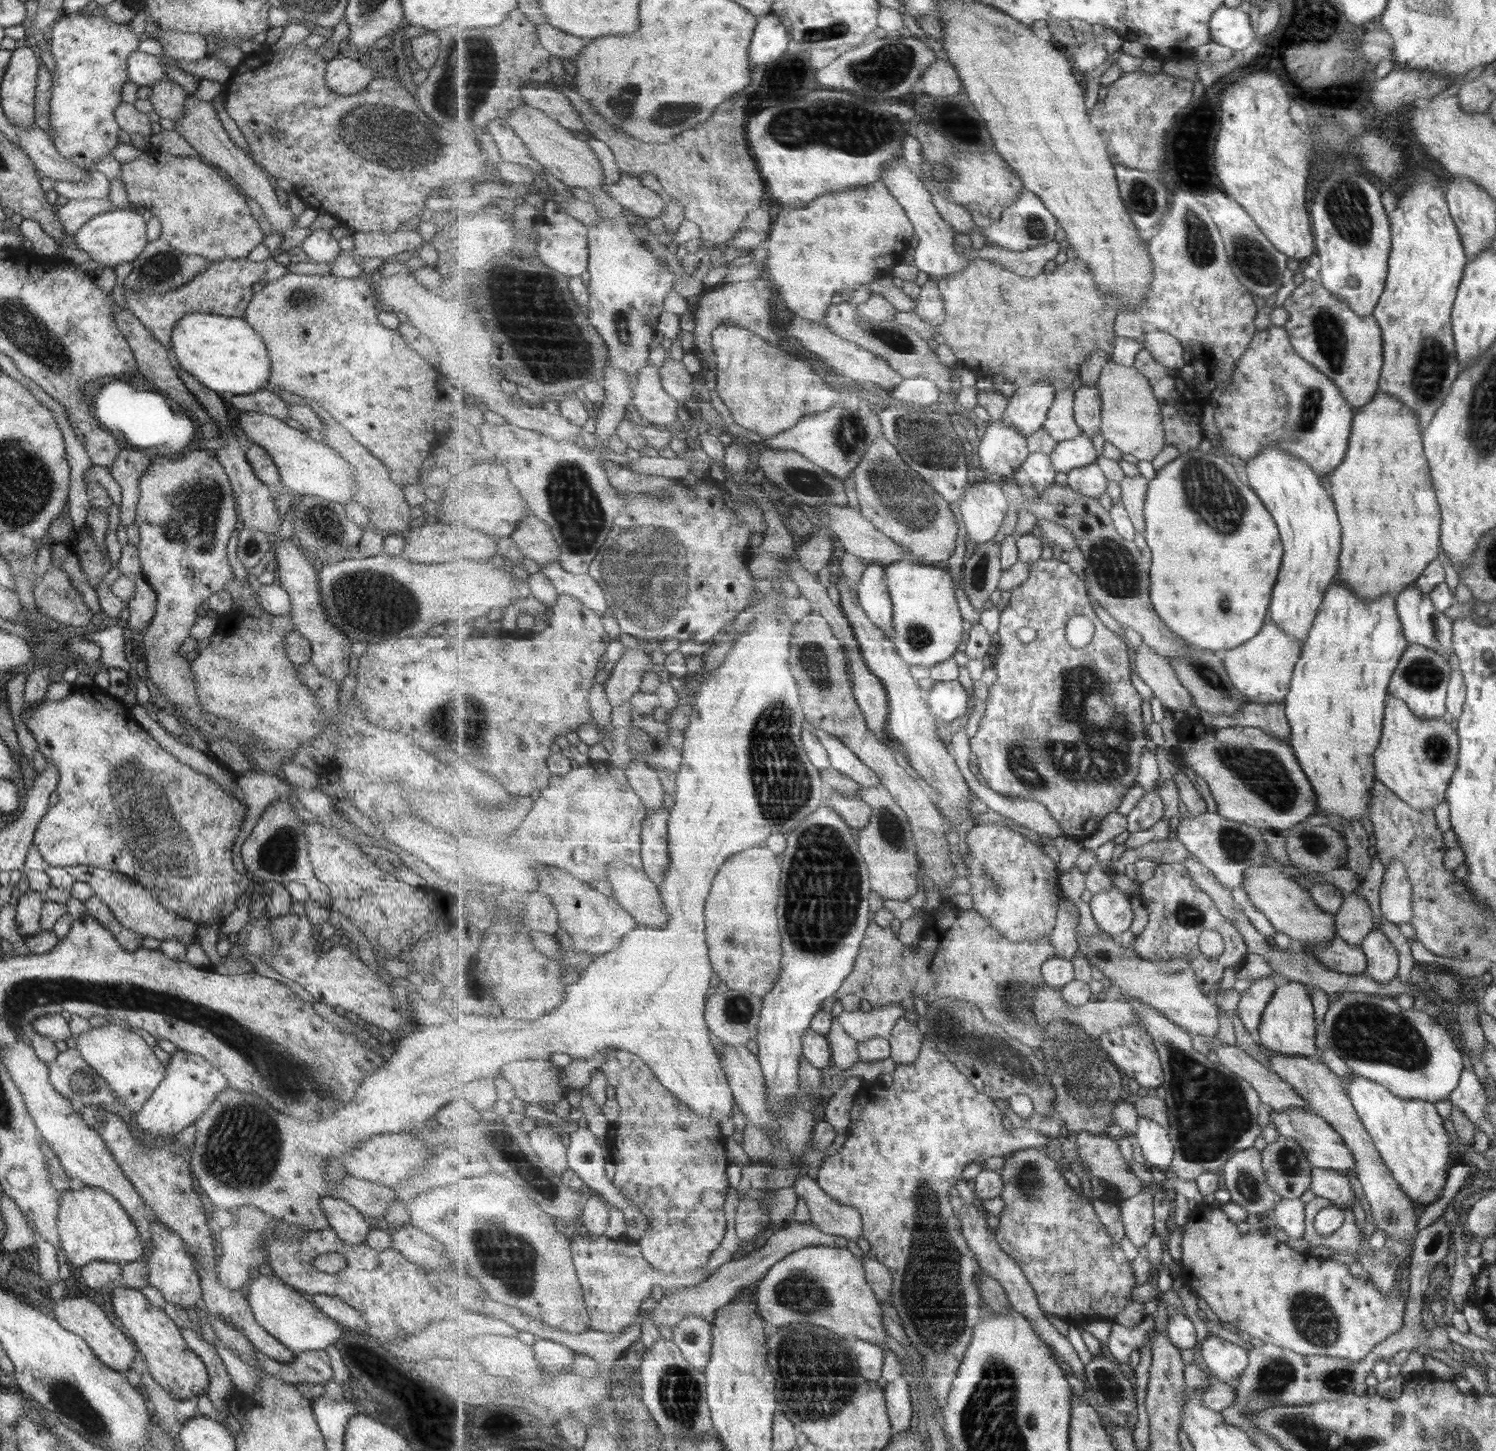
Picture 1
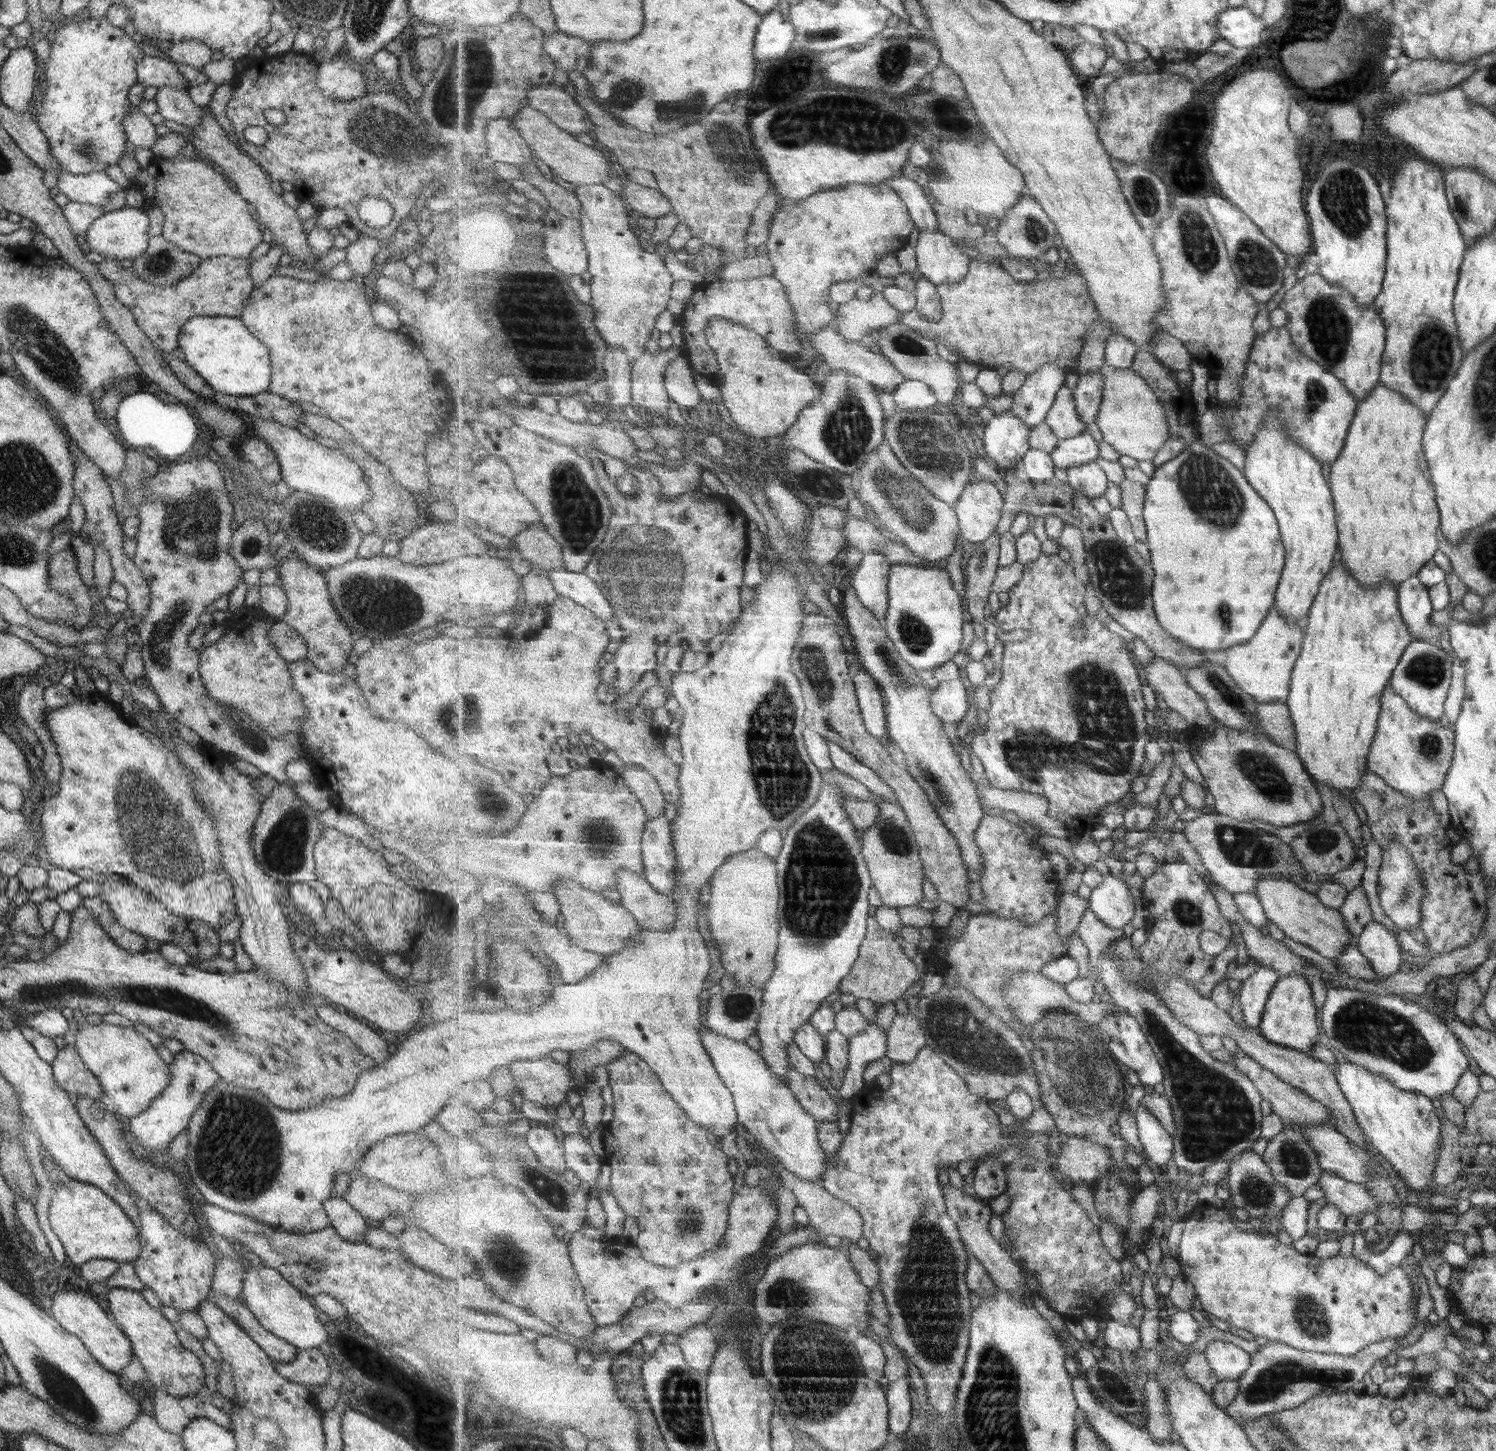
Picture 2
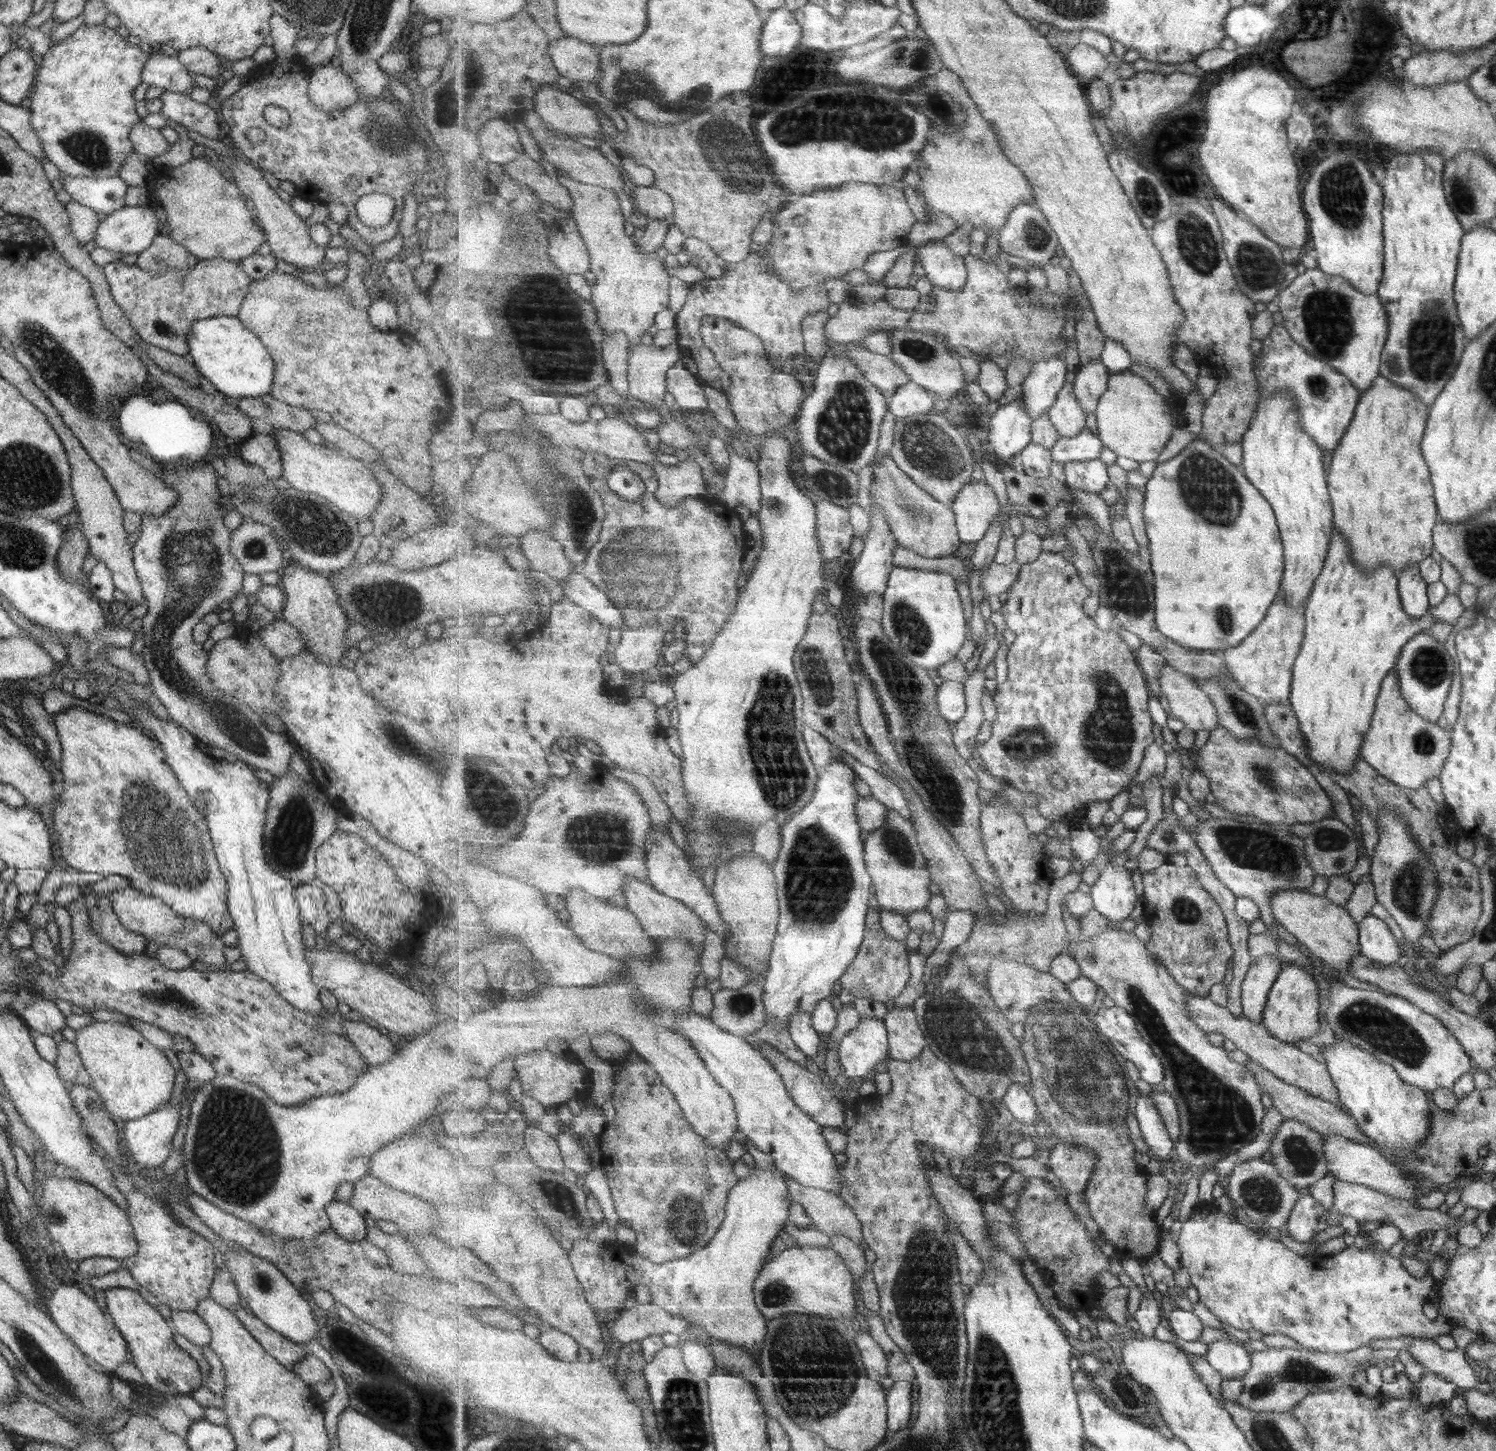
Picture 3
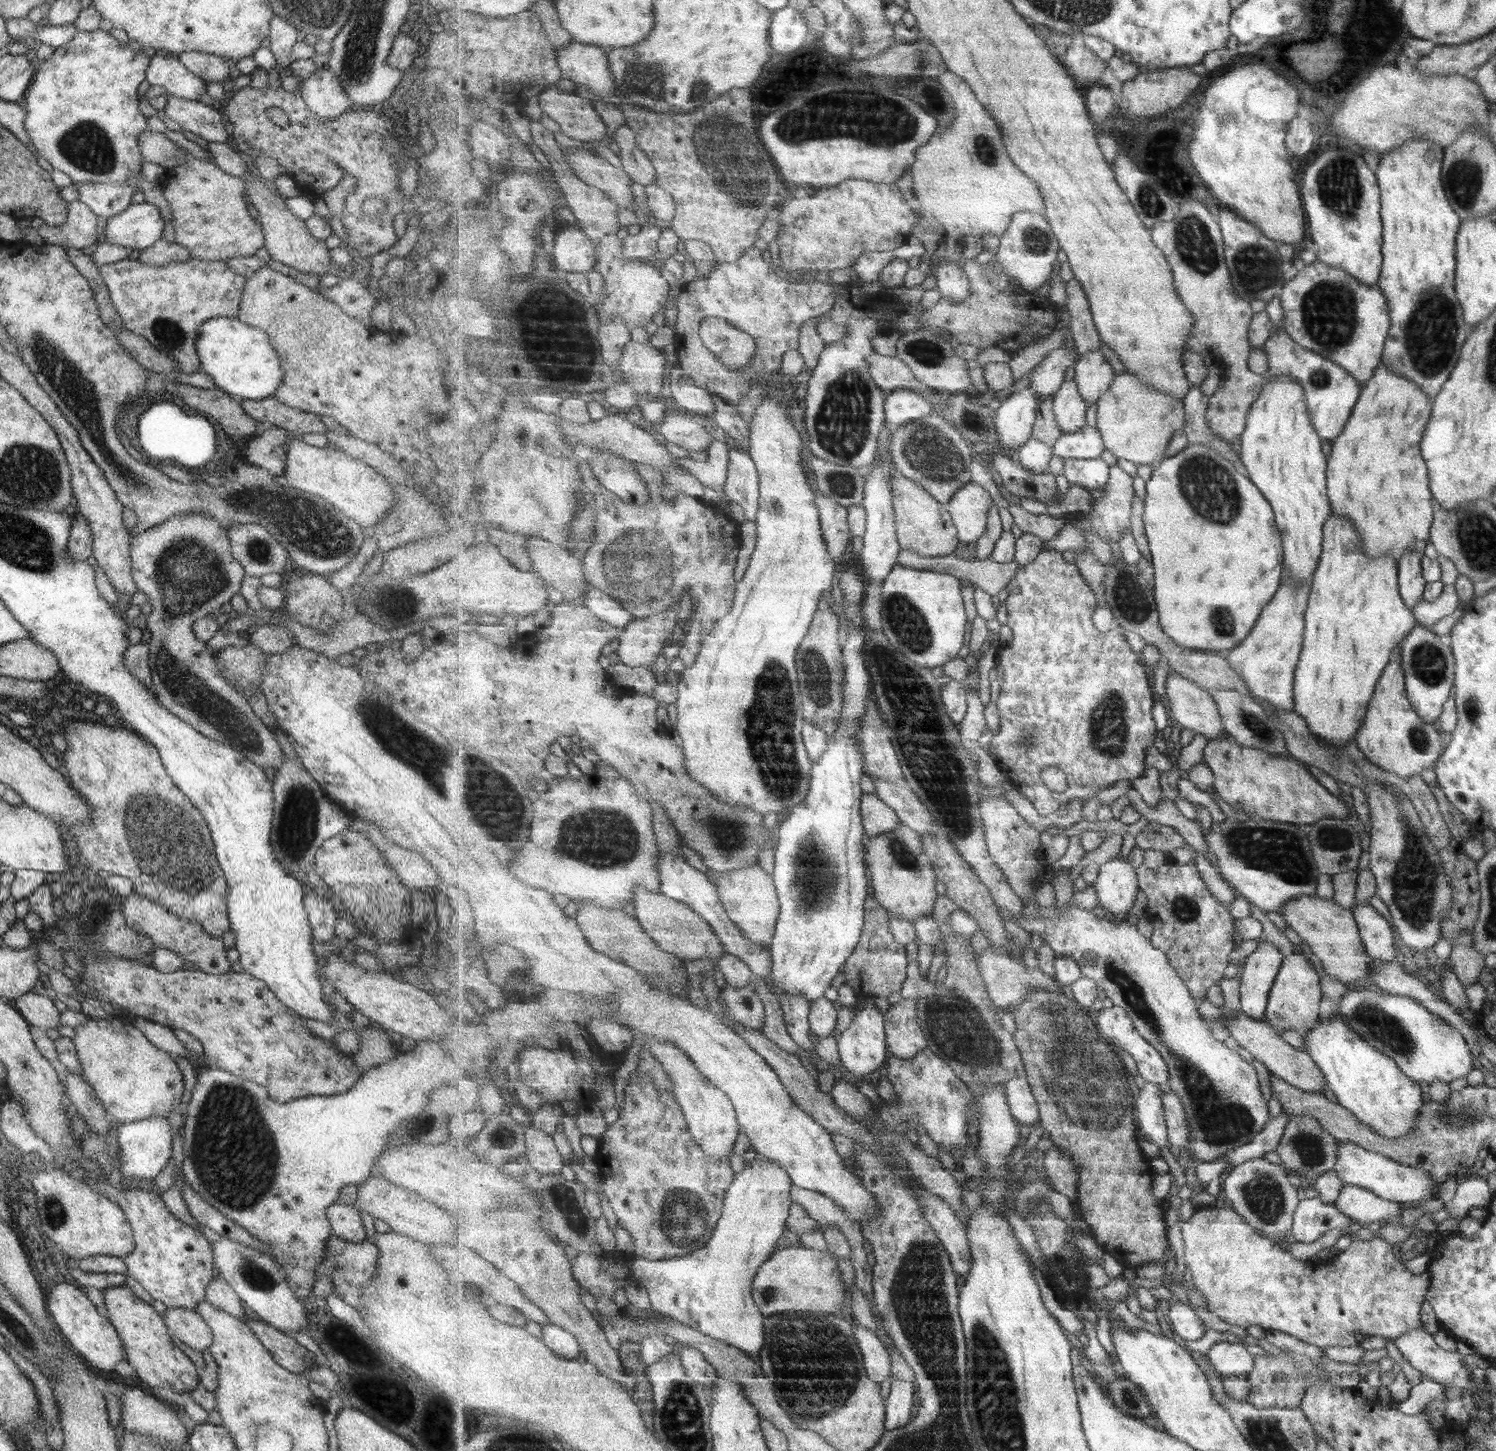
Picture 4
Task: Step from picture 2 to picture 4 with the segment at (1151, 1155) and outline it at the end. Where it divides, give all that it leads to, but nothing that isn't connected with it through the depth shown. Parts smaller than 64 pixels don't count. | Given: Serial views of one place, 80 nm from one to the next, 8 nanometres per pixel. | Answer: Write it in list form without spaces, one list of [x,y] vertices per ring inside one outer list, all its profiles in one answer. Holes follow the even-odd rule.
[[[1146,1082],[1136,1091],[1137,1120],[1139,1130],[1145,1133],[1150,1142],[1154,1142],[1157,1147],[1170,1146],[1168,1137],[1168,1124],[1165,1119],[1163,1090],[1158,1084]]]

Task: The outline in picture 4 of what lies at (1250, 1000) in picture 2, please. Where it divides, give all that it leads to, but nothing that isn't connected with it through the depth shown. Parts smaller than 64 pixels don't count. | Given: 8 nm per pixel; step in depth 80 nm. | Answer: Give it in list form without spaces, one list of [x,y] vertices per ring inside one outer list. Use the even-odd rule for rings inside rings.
[[[1261,940],[1257,948],[1245,957],[1241,976],[1240,1010],[1253,1020],[1263,1020],[1267,1012],[1268,993],[1279,972],[1284,956],[1275,945]]]

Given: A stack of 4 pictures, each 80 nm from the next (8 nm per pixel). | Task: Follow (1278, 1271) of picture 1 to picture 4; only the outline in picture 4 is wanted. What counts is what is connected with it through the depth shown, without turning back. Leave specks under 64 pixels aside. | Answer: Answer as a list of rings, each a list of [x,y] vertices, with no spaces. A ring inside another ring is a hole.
[[[1226,1205],[1220,1208],[1213,1206],[1211,1209],[1202,1208],[1194,1213],[1188,1221],[1181,1225],[1182,1240],[1184,1241],[1185,1261],[1192,1272],[1193,1282],[1207,1299],[1209,1308],[1220,1319],[1235,1326],[1260,1327],[1264,1331],[1279,1331],[1285,1333],[1301,1342],[1317,1346],[1317,1348],[1325,1349],[1327,1346],[1358,1346],[1364,1338],[1370,1336],[1379,1336],[1383,1339],[1395,1340],[1401,1337],[1401,1334],[1409,1330],[1417,1330],[1422,1328],[1421,1320],[1419,1319],[1419,1306],[1424,1301],[1424,1294],[1427,1287],[1428,1274],[1420,1273],[1419,1275],[1412,1274],[1404,1267],[1404,1262],[1397,1258],[1394,1247],[1390,1246],[1383,1240],[1373,1237],[1371,1240],[1351,1241],[1347,1248],[1338,1252],[1332,1257],[1320,1259],[1313,1255],[1307,1261],[1297,1260],[1291,1257],[1285,1245],[1280,1245],[1261,1235],[1252,1226],[1249,1226],[1235,1209]]]

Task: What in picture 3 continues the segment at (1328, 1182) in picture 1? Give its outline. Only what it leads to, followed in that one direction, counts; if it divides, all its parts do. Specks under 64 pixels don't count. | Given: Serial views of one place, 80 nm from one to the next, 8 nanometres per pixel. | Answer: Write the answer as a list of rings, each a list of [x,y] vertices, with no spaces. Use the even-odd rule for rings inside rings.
[[[1335,1179],[1331,1190],[1333,1191],[1333,1202],[1331,1208],[1335,1209],[1341,1216],[1349,1216],[1360,1224],[1368,1227],[1385,1222],[1392,1224],[1399,1229],[1402,1238],[1405,1240],[1415,1240],[1415,1237],[1421,1230],[1441,1230],[1447,1225],[1456,1227],[1463,1226],[1459,1223],[1458,1218],[1450,1217],[1445,1212],[1440,1212],[1437,1208],[1426,1209],[1421,1208],[1412,1201],[1385,1196],[1372,1188],[1367,1188],[1362,1184],[1353,1184]]]

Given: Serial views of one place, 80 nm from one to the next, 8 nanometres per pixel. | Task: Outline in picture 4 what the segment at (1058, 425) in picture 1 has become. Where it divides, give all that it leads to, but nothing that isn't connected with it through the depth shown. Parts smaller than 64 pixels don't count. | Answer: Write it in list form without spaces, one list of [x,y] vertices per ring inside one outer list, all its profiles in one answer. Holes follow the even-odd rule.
[[[1075,379],[1065,380],[1054,396],[1056,421],[1064,434],[1080,432],[1087,424],[1087,410],[1090,406],[1079,391]]]

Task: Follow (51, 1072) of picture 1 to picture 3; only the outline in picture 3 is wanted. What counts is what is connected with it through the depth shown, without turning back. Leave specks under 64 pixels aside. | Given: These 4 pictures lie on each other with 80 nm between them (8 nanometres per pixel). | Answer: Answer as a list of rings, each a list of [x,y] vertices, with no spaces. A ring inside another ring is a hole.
[[[64,1039],[58,1043],[57,1056],[54,1062],[57,1076],[67,1085],[80,1084],[91,1087],[92,1082],[88,1072],[84,1069],[76,1046]]]

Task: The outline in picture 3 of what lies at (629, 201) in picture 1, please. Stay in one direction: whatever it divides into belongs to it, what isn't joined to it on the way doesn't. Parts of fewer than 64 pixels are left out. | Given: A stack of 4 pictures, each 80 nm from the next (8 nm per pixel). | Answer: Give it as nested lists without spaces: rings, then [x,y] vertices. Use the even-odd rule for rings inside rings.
[[[637,185],[632,190],[633,204],[639,214],[645,214],[650,219],[669,219],[674,216],[674,202],[671,195],[656,186],[644,187]]]

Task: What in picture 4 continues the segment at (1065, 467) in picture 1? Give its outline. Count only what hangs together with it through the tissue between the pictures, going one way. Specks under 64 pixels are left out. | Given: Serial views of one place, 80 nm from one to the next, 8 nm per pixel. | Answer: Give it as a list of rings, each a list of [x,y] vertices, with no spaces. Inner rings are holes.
[[[1087,424],[1080,432],[1063,434],[1054,447],[1054,454],[1063,458],[1101,458],[1107,450],[1101,432]]]

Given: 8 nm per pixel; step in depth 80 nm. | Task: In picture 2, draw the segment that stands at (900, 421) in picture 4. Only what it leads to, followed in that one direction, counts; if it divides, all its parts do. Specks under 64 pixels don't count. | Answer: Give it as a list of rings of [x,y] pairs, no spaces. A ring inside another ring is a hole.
[[[906,380],[892,394],[896,409],[905,412],[939,409],[940,403],[933,390],[919,380]]]

